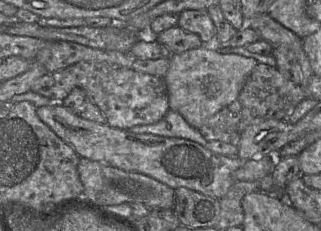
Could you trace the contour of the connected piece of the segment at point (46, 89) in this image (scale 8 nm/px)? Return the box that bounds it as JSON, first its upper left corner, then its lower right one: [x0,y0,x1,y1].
[31,61,169,129]

